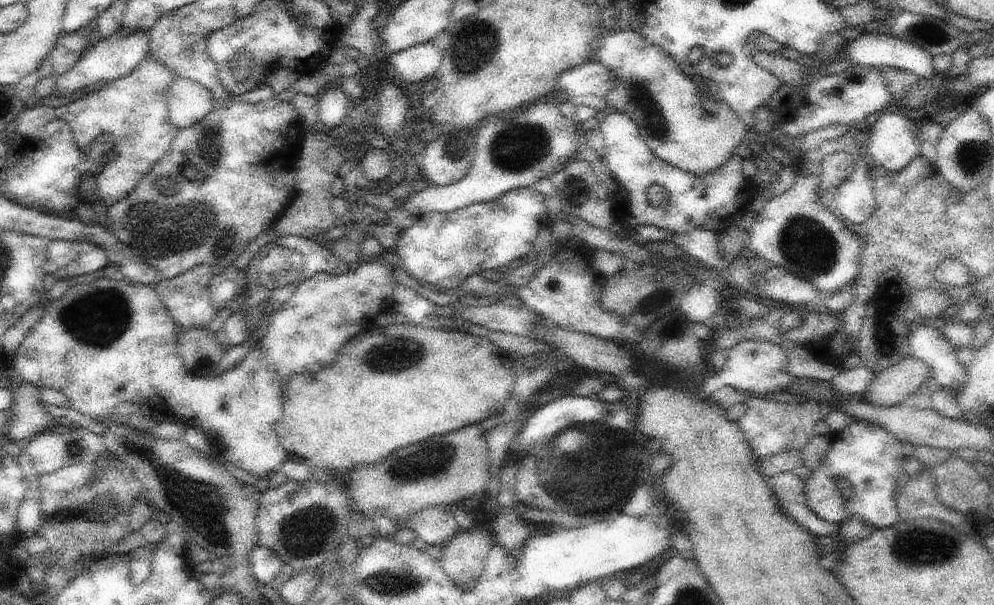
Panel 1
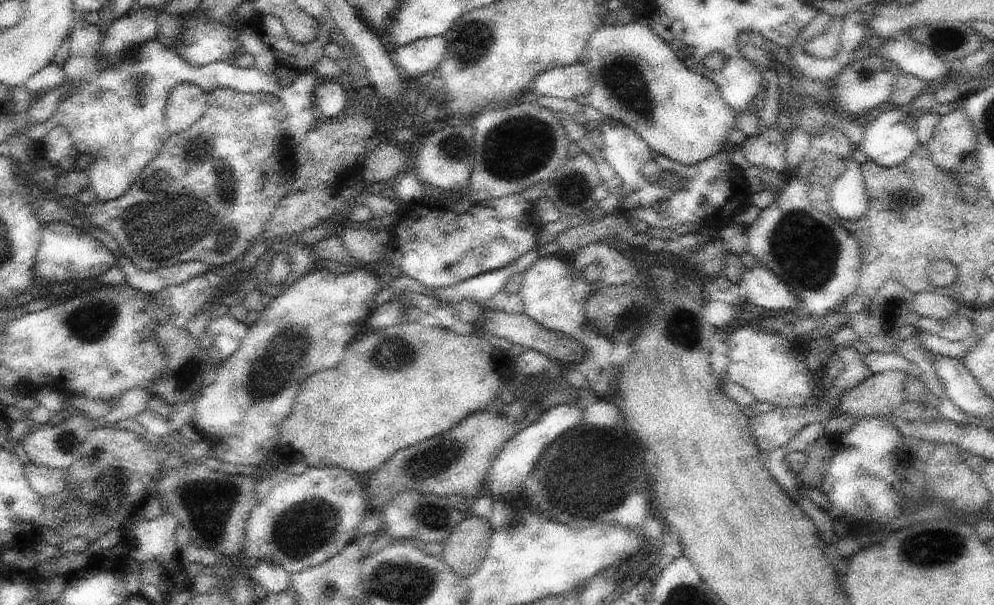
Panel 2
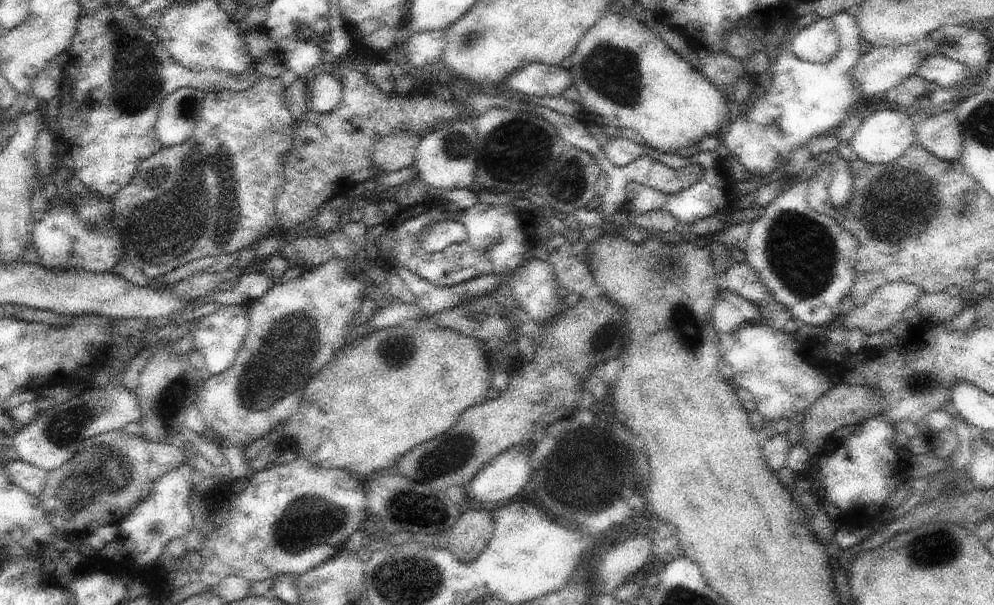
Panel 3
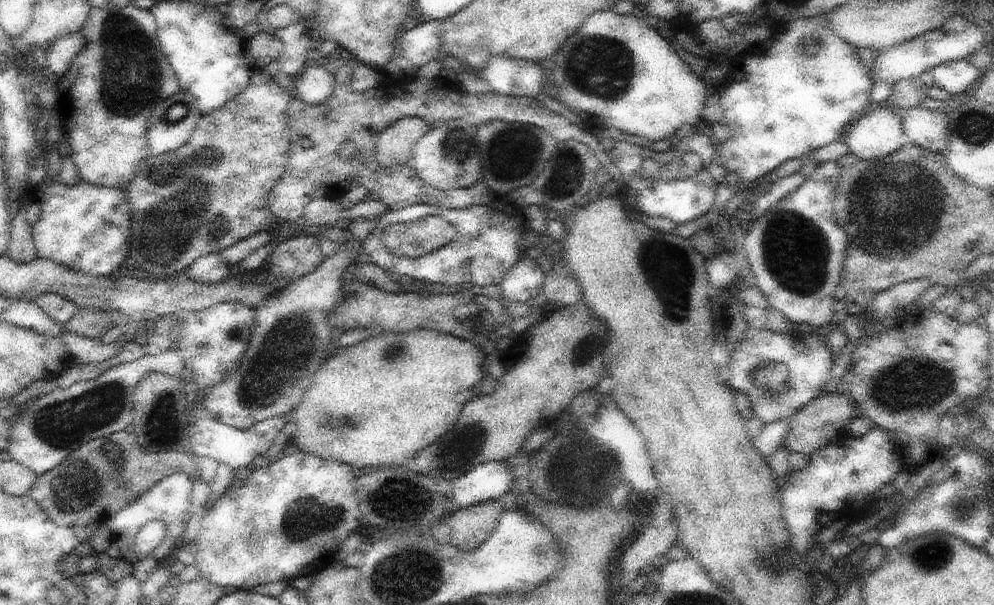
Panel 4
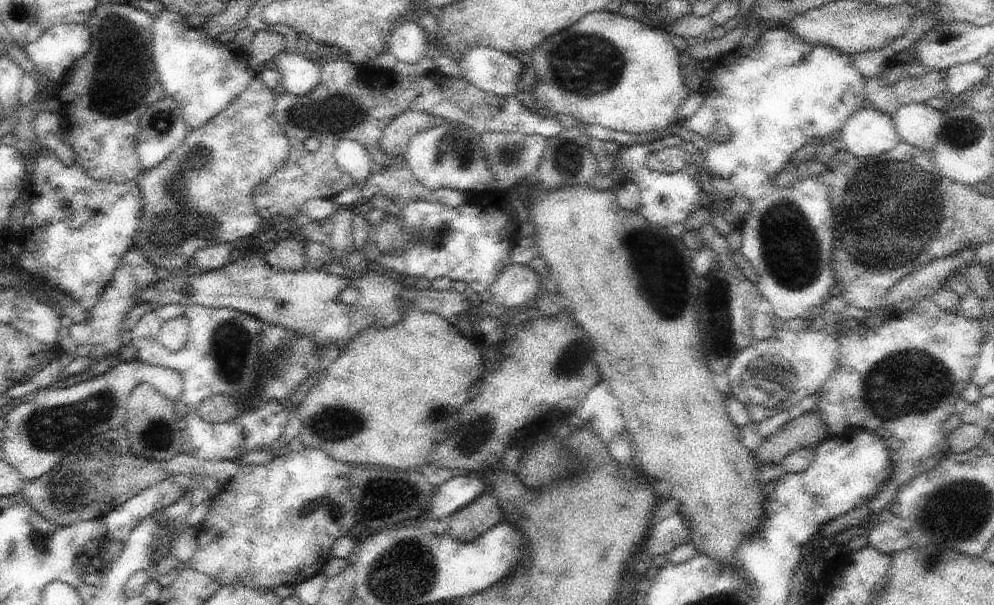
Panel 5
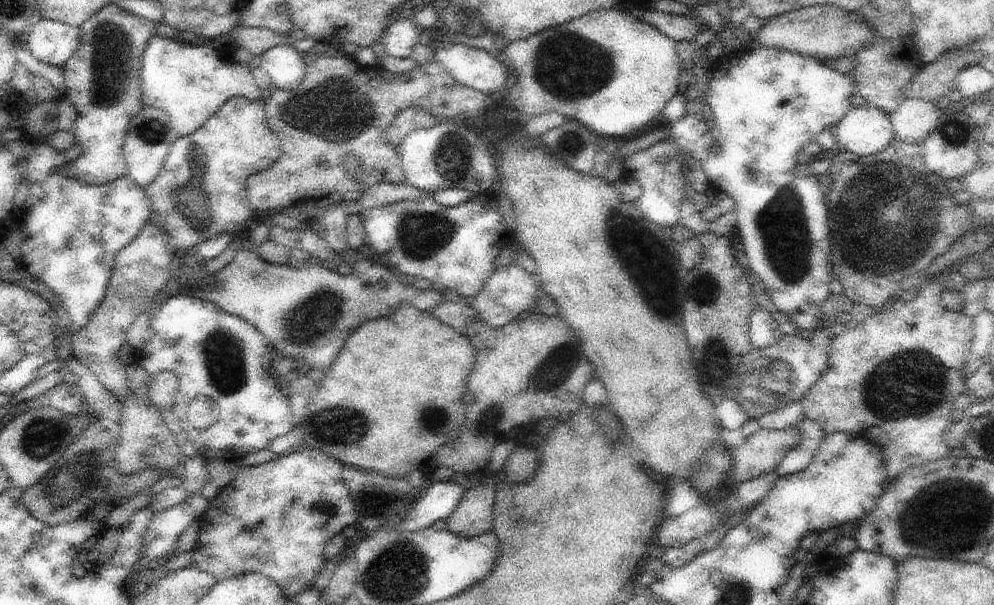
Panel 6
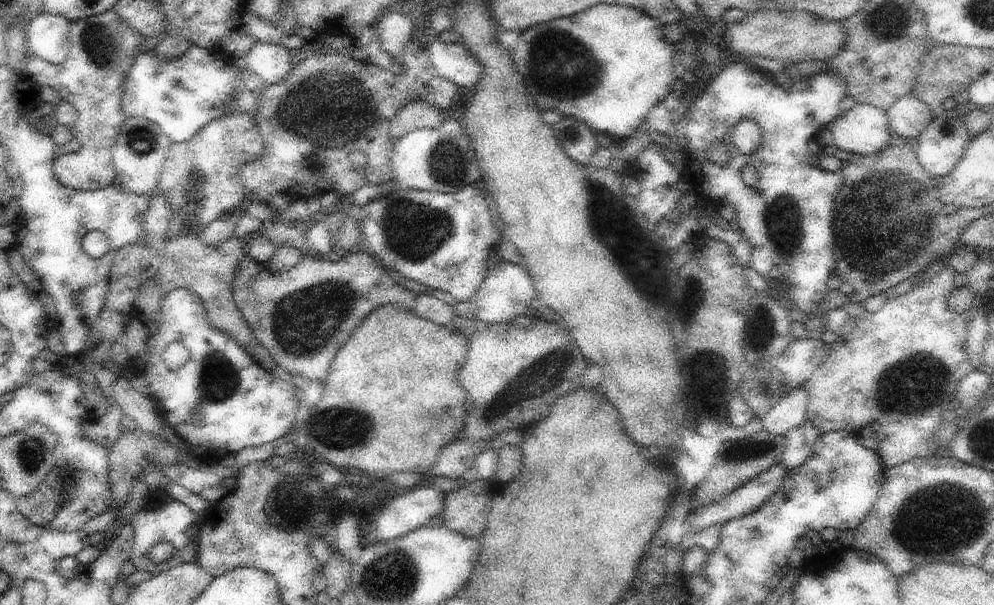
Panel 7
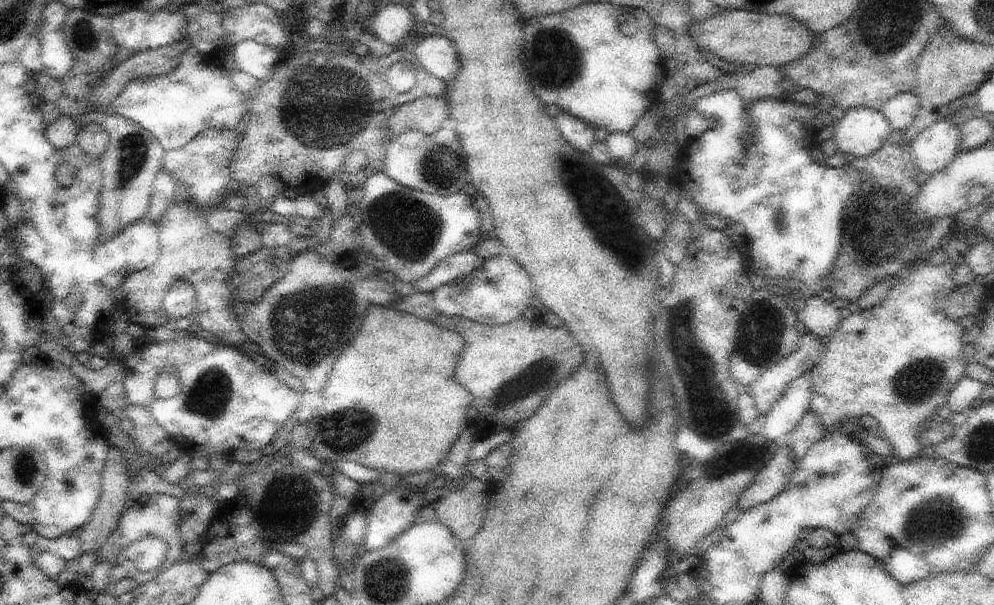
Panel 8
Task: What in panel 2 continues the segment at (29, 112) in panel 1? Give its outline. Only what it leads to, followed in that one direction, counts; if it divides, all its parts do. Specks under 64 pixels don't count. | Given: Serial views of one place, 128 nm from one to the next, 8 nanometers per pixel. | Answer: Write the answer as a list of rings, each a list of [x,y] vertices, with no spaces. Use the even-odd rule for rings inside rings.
[[[75,15],[70,32],[71,50],[62,66],[65,82],[72,84],[70,94],[46,122],[25,126],[23,133],[36,144],[54,126],[66,126],[78,152],[82,155],[92,154],[96,158],[86,172],[90,180],[89,186],[100,203],[119,199],[126,194],[142,170],[158,156],[162,145],[171,135],[166,126],[168,99],[176,85],[182,82],[198,84],[207,92],[214,88],[234,88],[246,93],[265,92],[276,95],[286,107],[294,147],[304,140],[310,127],[318,120],[314,91],[319,78],[315,69],[299,73],[290,86],[282,88],[278,86],[274,73],[265,74],[254,67],[236,68],[228,62],[220,61],[203,67],[191,65],[175,50],[170,50],[156,39],[132,46],[124,54],[124,62],[112,68],[100,58],[104,36],[99,25],[90,24],[80,15]]]

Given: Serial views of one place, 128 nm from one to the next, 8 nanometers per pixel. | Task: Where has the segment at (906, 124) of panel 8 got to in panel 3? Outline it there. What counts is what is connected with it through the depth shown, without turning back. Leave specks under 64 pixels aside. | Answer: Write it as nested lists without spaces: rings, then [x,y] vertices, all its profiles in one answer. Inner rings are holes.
[[[926,112],[915,118],[916,136],[930,154],[946,162],[958,162],[965,149],[962,126],[954,112]]]

